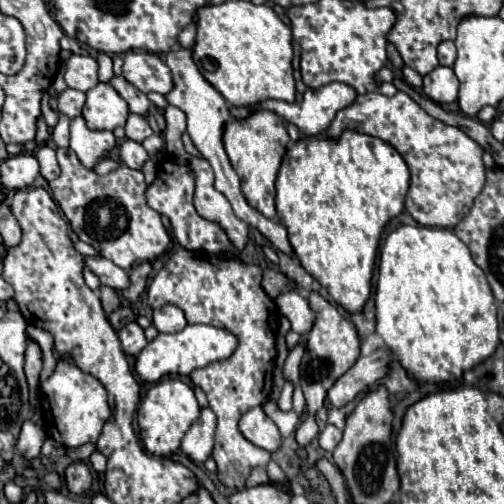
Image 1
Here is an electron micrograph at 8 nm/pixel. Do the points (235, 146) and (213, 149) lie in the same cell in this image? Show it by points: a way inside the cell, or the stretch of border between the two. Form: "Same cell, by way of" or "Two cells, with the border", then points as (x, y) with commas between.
Two cells, with the border (233, 119), (229, 124), (226, 124), (223, 143), (228, 153), (228, 158), (236, 174), (240, 177), (241, 191), (247, 200)

